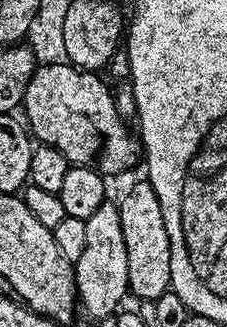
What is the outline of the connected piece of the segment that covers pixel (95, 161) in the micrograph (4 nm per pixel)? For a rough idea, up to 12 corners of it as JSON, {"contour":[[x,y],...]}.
{"contour":[[38,66],[23,112],[38,144],[112,177],[143,148],[101,77]]}

